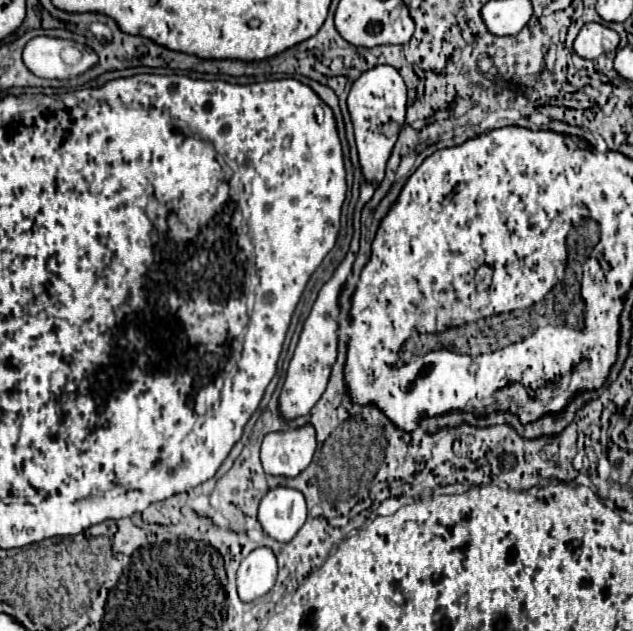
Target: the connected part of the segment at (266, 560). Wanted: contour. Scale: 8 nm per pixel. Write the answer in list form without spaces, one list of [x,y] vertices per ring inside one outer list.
[[[260,547],[252,551],[238,569],[236,587],[238,597],[244,603],[250,603],[258,597],[264,597],[276,583],[276,557],[268,547]]]

